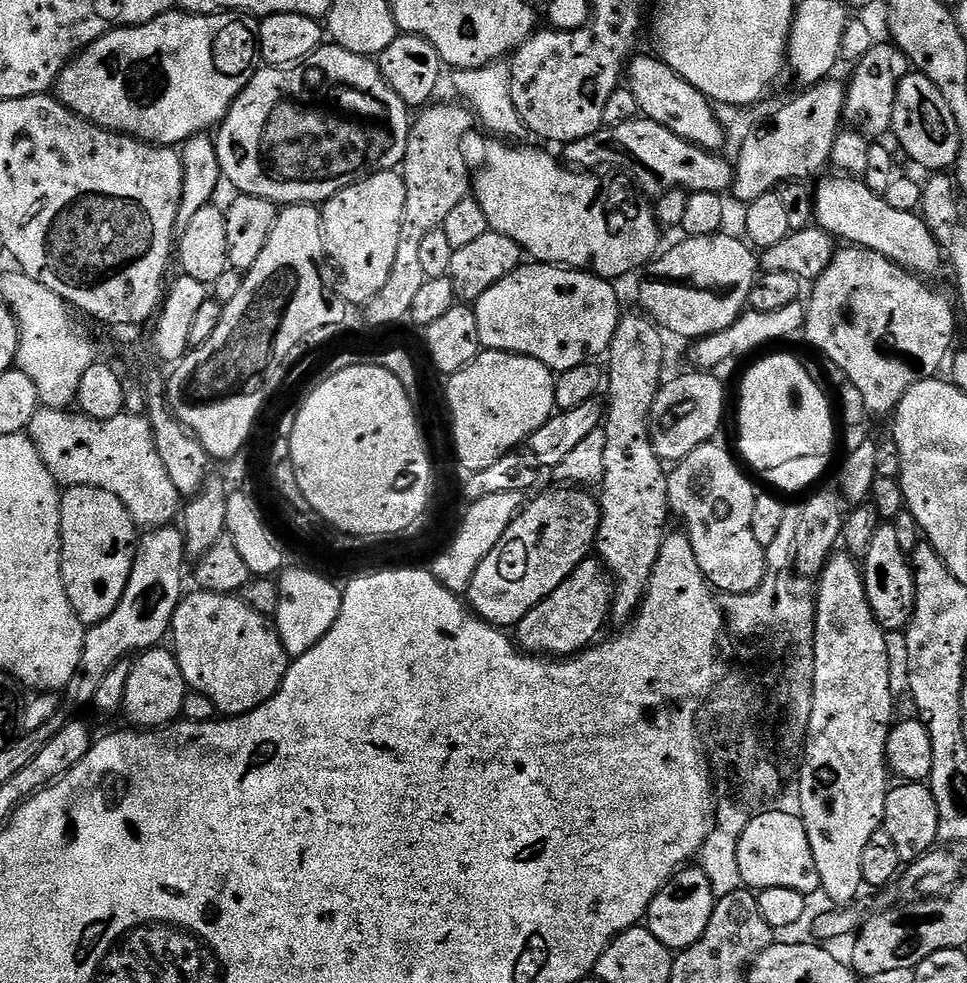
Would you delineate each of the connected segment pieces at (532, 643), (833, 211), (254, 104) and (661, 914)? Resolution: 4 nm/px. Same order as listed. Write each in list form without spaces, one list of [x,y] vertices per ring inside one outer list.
[[[589,558],[580,563],[568,576],[567,580],[554,590],[526,618],[522,618],[519,624],[515,625],[514,636],[519,647],[529,654],[547,654],[552,658],[572,658],[576,653],[584,651],[597,639],[596,635],[604,628],[604,623],[609,623],[612,614],[612,597],[614,595],[614,581],[604,566],[604,561],[599,558]]]
[[[845,174],[833,175],[829,180],[815,185],[815,223],[836,237],[837,241],[857,248],[868,248],[908,272],[915,272],[921,278],[932,278],[940,268],[942,251],[924,217],[916,212],[894,210],[894,206],[887,204],[884,197],[875,196],[863,179]]]
[[[331,42],[311,52],[301,63],[286,68],[273,68],[271,66],[257,67],[253,72],[250,82],[234,98],[230,110],[225,114],[214,132],[216,142],[216,153],[220,163],[220,175],[225,181],[228,180],[237,189],[237,193],[253,196],[254,198],[266,198],[270,203],[277,206],[287,206],[289,204],[315,204],[323,205],[325,200],[330,199],[334,194],[338,194],[346,186],[355,184],[356,181],[364,179],[365,176],[372,175],[373,172],[390,172],[399,169],[404,163],[406,146],[408,145],[408,133],[410,131],[410,109],[394,90],[382,78],[380,65],[375,59],[350,54],[350,50],[342,50],[338,45]]]
[[[685,866],[673,876],[665,888],[658,890],[654,902],[650,902],[646,917],[646,926],[662,946],[673,950],[683,950],[694,946],[702,934],[706,934],[706,926],[710,926],[710,914],[714,914],[714,906],[718,897],[710,886],[710,878],[698,866]]]

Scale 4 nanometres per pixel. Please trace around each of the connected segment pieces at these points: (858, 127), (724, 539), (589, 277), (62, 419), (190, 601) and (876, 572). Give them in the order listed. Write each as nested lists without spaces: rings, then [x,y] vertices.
[[[876,42],[862,59],[855,61],[853,68],[856,69],[852,72],[852,81],[847,81],[844,94],[843,123],[867,138],[887,137],[894,118],[898,86],[910,72],[908,59],[899,52],[895,44]]]
[[[716,443],[698,446],[698,450],[682,458],[673,467],[676,469],[668,472],[668,507],[671,515],[675,519],[677,516],[684,523],[681,524],[683,531],[690,538],[690,546],[694,546],[694,558],[698,558],[698,566],[704,579],[717,593],[728,592],[729,597],[745,596],[762,586],[768,569],[767,551],[758,542],[758,538],[754,538],[754,502],[758,488],[748,481],[749,473],[741,467],[737,457],[732,457],[722,445]]]
[[[537,263],[531,267],[514,269],[474,301],[481,349],[532,356],[554,374],[603,357],[622,315],[617,285],[587,270]]]
[[[41,406],[34,414],[26,435],[42,454],[42,462],[57,484],[68,488],[94,486],[98,490],[106,490],[106,494],[114,494],[114,498],[126,506],[130,518],[141,529],[167,528],[175,521],[172,520],[175,516],[177,519],[181,515],[181,494],[174,490],[174,482],[170,482],[170,474],[166,474],[166,466],[162,466],[158,446],[154,446],[152,427],[144,416],[121,414],[109,420],[95,420],[76,410]]]
[[[195,591],[185,595],[172,619],[170,641],[176,661],[184,675],[185,685],[191,691],[206,694],[206,698],[214,702],[217,713],[225,717],[241,716],[262,706],[280,689],[290,663],[288,651],[282,646],[275,623],[269,617],[258,614],[258,610],[250,610],[239,595]]]
[[[881,523],[880,529],[870,542],[870,550],[866,550],[864,555],[862,571],[866,594],[876,621],[889,633],[896,631],[899,633],[907,629],[916,605],[916,577],[912,571],[909,553],[904,552],[898,543],[895,523]]]

